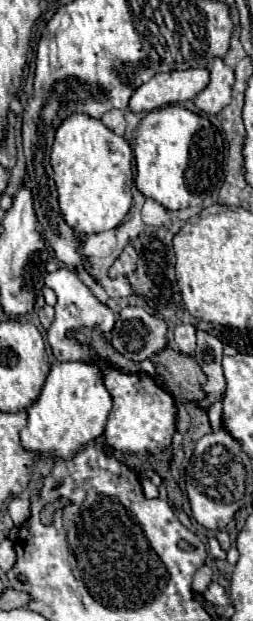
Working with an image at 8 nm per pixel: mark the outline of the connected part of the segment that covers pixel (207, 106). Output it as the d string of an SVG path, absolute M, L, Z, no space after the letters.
M215 59L211 65L211 81L209 85L193 99L195 105L207 113L219 113L225 105L231 103L231 89L235 83L233 67L229 67L223 59Z

